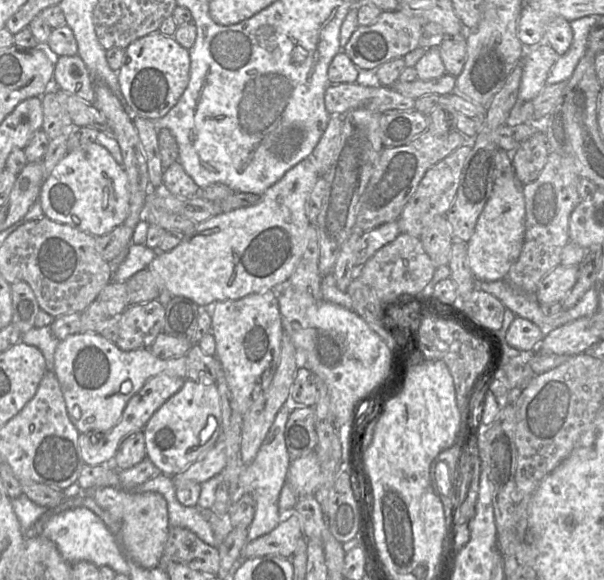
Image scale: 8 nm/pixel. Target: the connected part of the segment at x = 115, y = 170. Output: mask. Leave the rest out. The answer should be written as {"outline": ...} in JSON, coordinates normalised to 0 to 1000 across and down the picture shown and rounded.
{"outline":[[[161,245],[113,260],[70,317],[65,336],[73,371],[156,409],[200,388],[214,369],[212,305],[184,264]]]}

